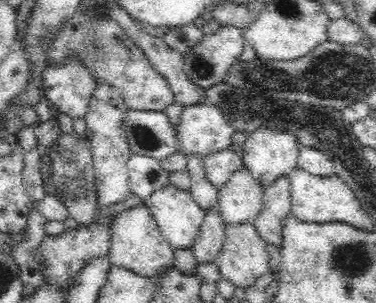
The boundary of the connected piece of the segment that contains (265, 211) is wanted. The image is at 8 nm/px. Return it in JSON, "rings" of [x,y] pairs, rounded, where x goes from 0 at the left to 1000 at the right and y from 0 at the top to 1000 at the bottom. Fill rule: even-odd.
{"rings":[[[747,578],[702,624],[694,696],[670,736],[689,776],[737,812],[750,789],[750,729],[777,703],[774,614],[766,578]]]}

